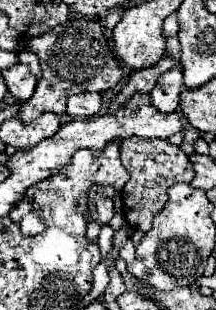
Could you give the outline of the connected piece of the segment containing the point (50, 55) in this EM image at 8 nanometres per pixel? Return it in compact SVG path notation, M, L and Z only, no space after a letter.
M77 17L71 23L57 25L53 33L45 33L27 43L27 51L39 55L43 77L37 83L37 89L29 101L25 101L17 113L17 119L23 123L31 123L41 113L65 113L65 101L71 93L85 91L109 91L121 79L121 67L111 53L111 47L105 39L103 27L95 19Z

